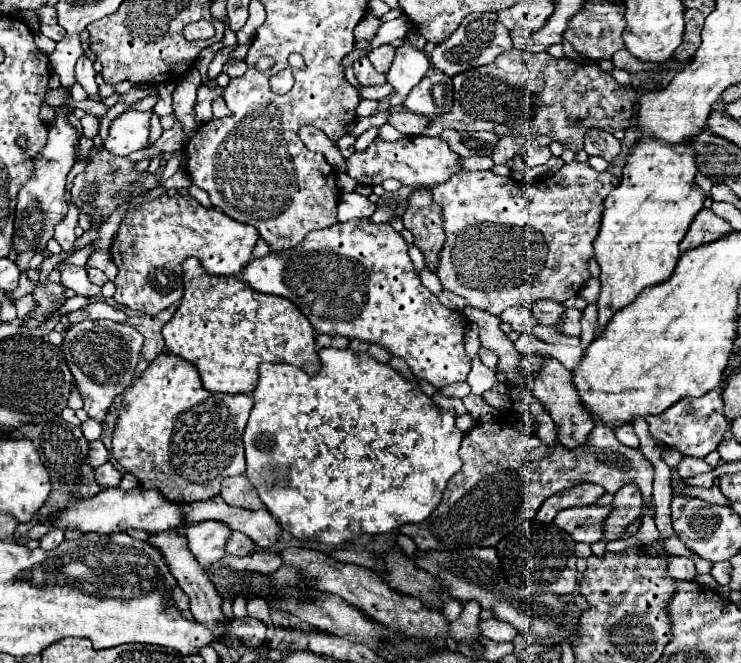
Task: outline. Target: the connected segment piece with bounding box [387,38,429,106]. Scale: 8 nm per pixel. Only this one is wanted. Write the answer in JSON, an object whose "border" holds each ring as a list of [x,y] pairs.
{"border":[[[405,38],[405,46],[395,48],[395,60],[387,74],[387,82],[395,88],[395,94],[391,96],[391,106],[401,106],[409,90],[417,82],[421,82],[421,78],[425,78],[427,70],[429,58]]]}

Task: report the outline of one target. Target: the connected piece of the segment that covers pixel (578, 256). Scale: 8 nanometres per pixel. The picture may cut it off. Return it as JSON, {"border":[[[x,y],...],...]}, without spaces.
{"border":[[[583,162],[565,164],[553,176],[537,182],[517,182],[497,176],[491,170],[461,170],[453,174],[449,182],[431,188],[435,202],[443,208],[447,234],[437,268],[443,288],[495,316],[511,306],[531,306],[543,298],[563,304],[567,298],[577,296],[590,277],[587,264],[593,258],[593,240],[601,226],[604,200],[618,184],[615,174],[597,172]]]}

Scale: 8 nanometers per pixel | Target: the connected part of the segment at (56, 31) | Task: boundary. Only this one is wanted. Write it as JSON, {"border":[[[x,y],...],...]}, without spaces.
{"border":[[[43,24],[43,26],[41,26],[41,34],[45,34],[47,38],[51,38],[51,40],[55,40],[55,42],[59,42],[59,40],[65,38],[65,28],[61,28],[59,24],[55,24],[55,26]]]}

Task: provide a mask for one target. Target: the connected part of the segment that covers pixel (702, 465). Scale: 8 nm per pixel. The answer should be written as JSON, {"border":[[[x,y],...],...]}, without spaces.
{"border":[[[683,458],[683,462],[679,462],[679,466],[677,466],[677,472],[681,478],[689,478],[689,476],[709,472],[709,470],[713,470],[713,468],[703,458]]]}

